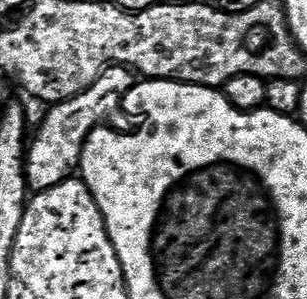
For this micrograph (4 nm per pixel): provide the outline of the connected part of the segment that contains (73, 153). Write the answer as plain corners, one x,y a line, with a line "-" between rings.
112,67
91,84
85,93
78,93
68,101
56,101
43,117
39,130
34,130
25,150
25,168
27,170
27,188
32,194
49,191
57,183
68,180
78,170
89,135
104,124
103,121
114,109
123,104
123,94
131,88
133,77
122,67

